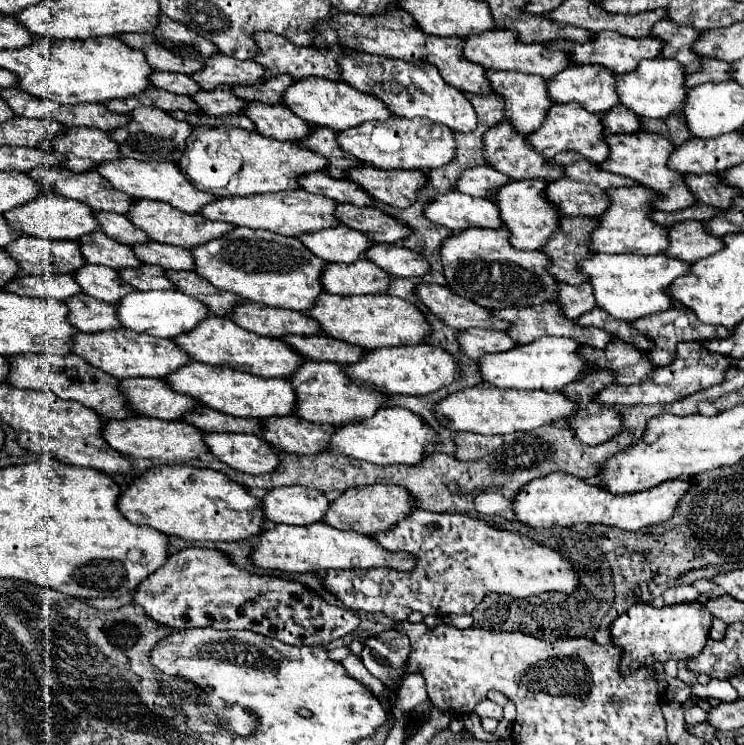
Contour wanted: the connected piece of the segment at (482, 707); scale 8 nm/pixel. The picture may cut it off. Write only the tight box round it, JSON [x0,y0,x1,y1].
[473,700,503,720]

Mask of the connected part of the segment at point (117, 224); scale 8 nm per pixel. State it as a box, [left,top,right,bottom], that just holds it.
[95,212,149,244]

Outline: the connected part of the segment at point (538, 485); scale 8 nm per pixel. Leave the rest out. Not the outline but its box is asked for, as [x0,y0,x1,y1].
[513,472,689,530]

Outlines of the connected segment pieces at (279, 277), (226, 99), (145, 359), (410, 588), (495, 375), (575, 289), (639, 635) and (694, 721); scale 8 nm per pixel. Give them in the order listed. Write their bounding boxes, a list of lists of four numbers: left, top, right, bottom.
[[191,228,327,310],[191,88,245,116],[75,328,191,378],[323,508,577,622],[477,336,591,392],[555,284,595,320],[611,602,713,676],[685,706,707,728]]

